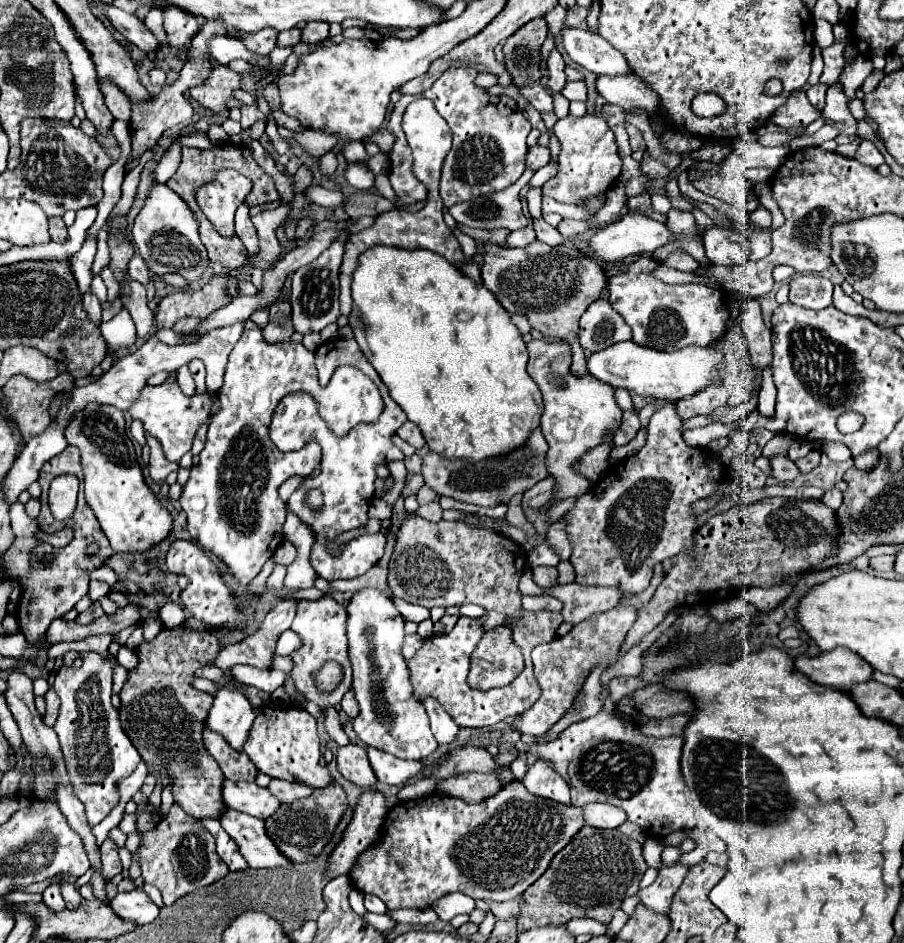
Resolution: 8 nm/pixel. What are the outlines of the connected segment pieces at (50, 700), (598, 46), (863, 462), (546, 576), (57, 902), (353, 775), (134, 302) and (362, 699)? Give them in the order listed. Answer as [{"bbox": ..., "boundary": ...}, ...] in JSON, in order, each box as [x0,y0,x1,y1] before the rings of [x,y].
[{"bbox":[43,689,59,727],"boundary":[[[49,689],[49,693],[45,695],[45,715],[43,715],[45,725],[53,727],[55,725],[55,719],[57,719],[57,713],[59,713],[59,699],[53,693],[53,689]]]},{"bbox":[561,25,631,75],"boundary":[[[565,25],[561,39],[567,55],[587,71],[597,75],[621,75],[631,71],[625,57],[597,33]]]},{"bbox":[855,449,879,471],"boundary":[[[873,449],[873,453],[865,453],[865,455],[861,455],[861,457],[857,457],[855,459],[855,467],[859,469],[859,471],[873,471],[875,467],[877,467],[877,463],[879,463],[879,457],[877,457],[877,449]]]},{"bbox":[533,567,559,589],"boundary":[[[535,567],[533,569],[533,579],[539,587],[543,589],[549,589],[553,585],[557,585],[557,579],[559,579],[559,571],[555,567]]]},{"bbox":[43,883,65,911],"boundary":[[[53,883],[53,885],[49,885],[49,887],[43,891],[43,901],[45,901],[45,905],[49,905],[49,907],[55,909],[55,911],[65,909],[65,899],[63,899],[63,895],[61,895],[59,883]]]},{"bbox":[337,745,375,789],"boundary":[[[343,745],[339,747],[337,751],[337,767],[339,767],[339,773],[349,779],[351,783],[367,789],[367,787],[373,787],[375,785],[375,773],[369,765],[369,759],[367,759],[367,753],[363,747],[359,745]]]},{"bbox":[125,281,153,337],"boundary":[[[131,281],[131,295],[125,299],[125,307],[129,309],[135,321],[137,337],[147,337],[149,331],[153,329],[153,311],[147,305],[145,287],[137,285],[137,281]]]},{"bbox":[347,587,437,759],"boundary":[[[365,587],[351,597],[347,605],[347,639],[353,665],[353,693],[359,703],[353,729],[369,747],[399,759],[423,759],[437,749],[437,741],[431,733],[425,707],[413,693],[409,667],[401,655],[403,637],[403,617],[379,589]]]}]

